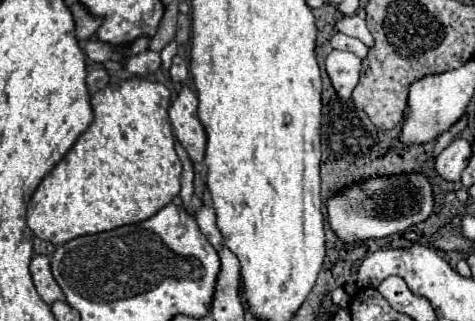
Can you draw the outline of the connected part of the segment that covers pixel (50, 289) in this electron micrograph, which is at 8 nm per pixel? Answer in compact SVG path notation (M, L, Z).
M33 255L31 259L31 277L33 277L33 283L37 287L37 293L41 295L41 299L51 305L53 301L63 301L65 295L61 291L61 287L55 283L53 275L51 275L51 267L49 267L49 257L47 255Z

